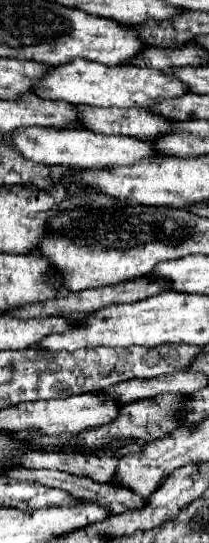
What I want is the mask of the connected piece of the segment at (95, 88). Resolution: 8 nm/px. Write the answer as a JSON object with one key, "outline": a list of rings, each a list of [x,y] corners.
{"outline":[[[75,59],[65,65],[53,67],[53,71],[49,71],[49,75],[45,75],[45,79],[41,79],[37,87],[33,87],[33,93],[41,99],[53,99],[53,101],[85,103],[95,107],[143,107],[145,109],[163,99],[181,97],[183,93],[187,93],[187,87],[175,77],[161,71],[135,67],[135,65],[109,67],[95,61]]]}

